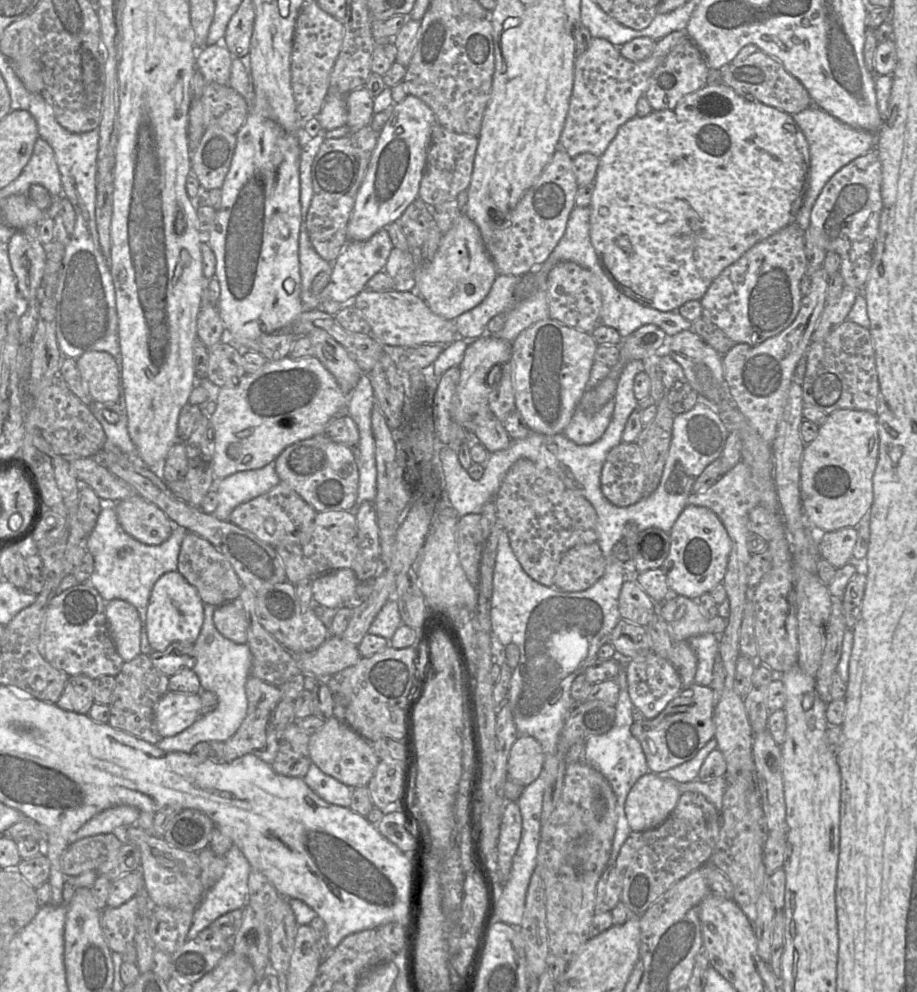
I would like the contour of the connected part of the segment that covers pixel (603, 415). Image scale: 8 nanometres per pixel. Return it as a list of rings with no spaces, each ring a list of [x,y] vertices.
[[[590,390],[585,391],[563,434],[578,445],[594,443],[609,426],[614,407],[612,398],[596,413],[591,413]]]

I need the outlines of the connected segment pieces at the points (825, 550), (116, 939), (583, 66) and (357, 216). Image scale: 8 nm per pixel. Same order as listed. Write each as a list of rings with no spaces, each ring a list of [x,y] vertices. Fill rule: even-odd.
[[[855,527],[825,532],[820,539],[820,556],[836,569],[853,561],[858,531]]]
[[[135,896],[121,906],[106,907],[101,912],[100,927],[112,952],[121,954],[128,945],[134,944],[137,915],[138,901]]]
[[[686,29],[668,34],[656,41],[654,51],[648,58],[637,62],[624,58],[619,48],[608,40],[592,37],[587,49],[575,58],[573,90],[559,147],[572,159],[582,153],[600,157],[619,127],[637,116],[637,102],[645,95],[657,66],[687,36]]]
[[[411,94],[395,104],[391,116],[379,132],[364,179],[357,191],[347,226],[348,241],[370,239],[380,229],[397,222],[406,208],[418,198],[431,129],[436,123],[433,111]]]

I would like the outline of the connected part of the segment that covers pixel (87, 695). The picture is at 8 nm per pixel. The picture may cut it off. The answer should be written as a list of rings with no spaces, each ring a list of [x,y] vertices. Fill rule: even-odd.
[[[85,675],[68,678],[56,705],[65,711],[88,715],[94,701],[94,680]]]

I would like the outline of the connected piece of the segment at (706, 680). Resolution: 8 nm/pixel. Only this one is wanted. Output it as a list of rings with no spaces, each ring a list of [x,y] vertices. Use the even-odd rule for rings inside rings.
[[[703,634],[688,640],[697,657],[697,670],[694,681],[701,686],[709,686],[712,682],[713,666],[718,658],[720,636]]]

